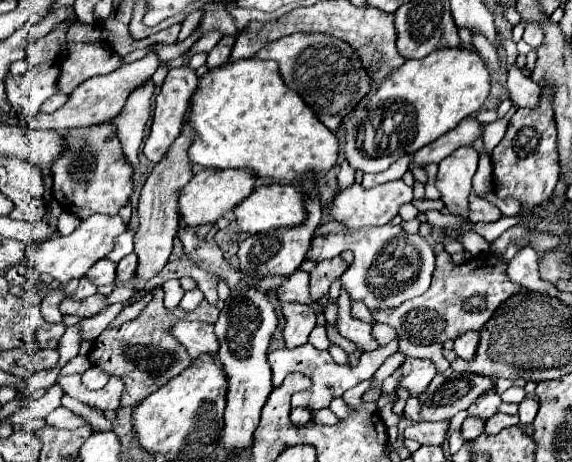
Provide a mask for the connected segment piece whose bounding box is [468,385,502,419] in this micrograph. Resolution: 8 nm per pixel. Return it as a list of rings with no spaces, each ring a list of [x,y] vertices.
[[[494,385],[488,393],[480,395],[480,397],[468,407],[468,413],[478,415],[478,417],[482,417],[482,419],[488,419],[488,417],[492,417],[492,415],[496,413],[496,409],[498,409],[500,403],[502,403],[502,399],[500,399],[500,395],[496,393],[496,385]]]

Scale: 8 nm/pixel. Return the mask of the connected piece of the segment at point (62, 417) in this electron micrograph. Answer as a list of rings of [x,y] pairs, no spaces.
[[[66,407],[54,409],[54,411],[46,417],[46,423],[52,425],[52,427],[60,427],[60,429],[78,429],[78,427],[90,425],[82,415],[72,413],[72,411],[66,409]]]

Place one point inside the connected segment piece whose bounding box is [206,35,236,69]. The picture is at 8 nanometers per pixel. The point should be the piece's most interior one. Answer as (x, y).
(220, 54)

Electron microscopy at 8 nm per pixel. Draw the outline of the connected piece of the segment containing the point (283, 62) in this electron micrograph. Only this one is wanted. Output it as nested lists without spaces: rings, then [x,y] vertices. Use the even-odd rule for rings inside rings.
[[[292,33],[266,43],[256,57],[274,59],[280,65],[284,83],[304,99],[330,131],[336,131],[340,121],[356,107],[356,103],[370,93],[370,79],[360,65],[360,59],[344,41],[334,37],[324,37],[320,33]]]

